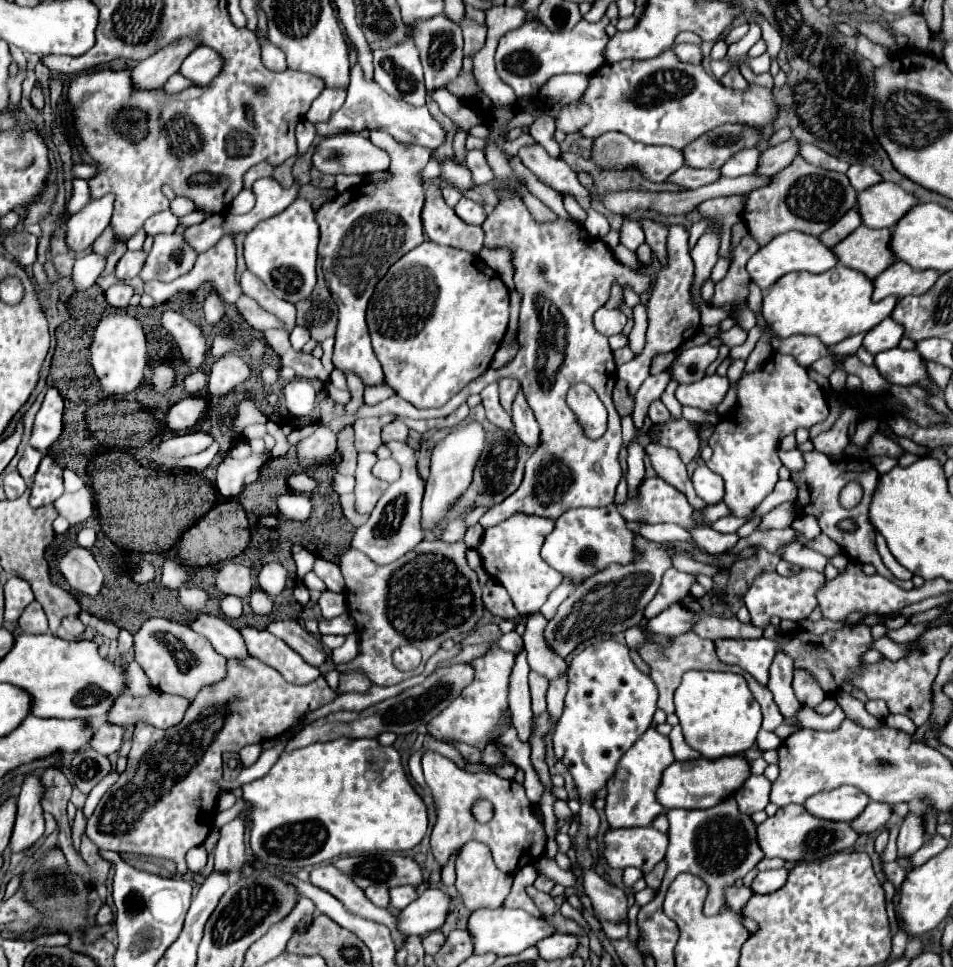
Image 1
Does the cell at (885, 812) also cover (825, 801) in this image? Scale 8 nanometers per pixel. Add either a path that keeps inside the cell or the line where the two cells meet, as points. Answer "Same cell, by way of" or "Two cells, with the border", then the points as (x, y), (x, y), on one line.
Two cells, with the border (850, 823), (852, 820), (854, 820), (854, 818), (857, 818), (864, 811), (864, 808), (871, 801)

